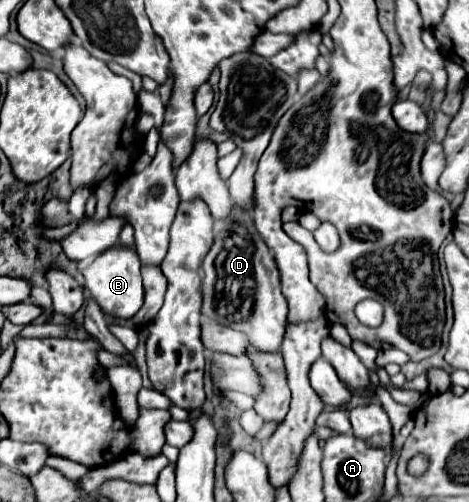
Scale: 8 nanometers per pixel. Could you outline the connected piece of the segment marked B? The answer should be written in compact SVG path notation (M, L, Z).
M114 246L100 256L94 258L94 262L82 270L86 288L90 290L90 296L94 302L102 308L104 314L110 314L112 318L128 320L134 318L140 306L144 304L144 286L142 286L142 276L140 276L140 260L136 250L132 248L122 248Z

